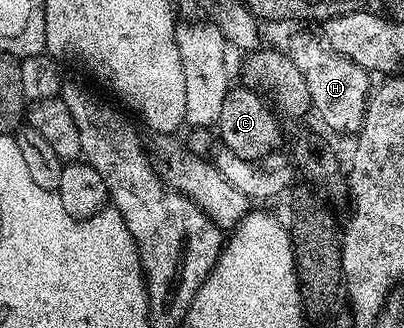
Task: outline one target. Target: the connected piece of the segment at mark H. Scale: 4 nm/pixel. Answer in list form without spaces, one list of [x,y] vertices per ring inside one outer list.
[[[299,35],[289,48],[292,61],[297,69],[301,69],[305,85],[309,85],[314,114],[319,114],[324,125],[335,131],[358,132],[363,126],[363,110],[367,108],[367,97],[373,86],[372,76],[361,65],[349,61],[344,55],[336,55],[326,42],[316,39],[311,35]]]

